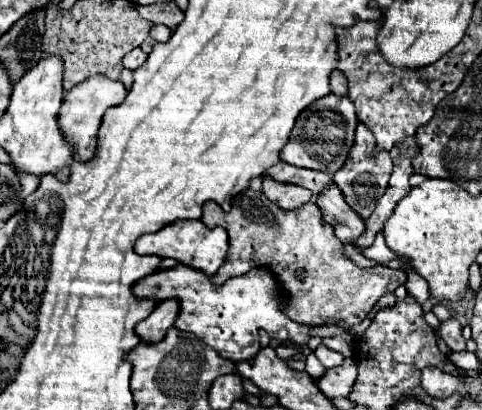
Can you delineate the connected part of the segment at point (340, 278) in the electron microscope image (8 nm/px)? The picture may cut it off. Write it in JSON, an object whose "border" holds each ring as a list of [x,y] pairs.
{"border":[[[247,188],[235,196],[229,212],[223,212],[213,202],[205,204],[201,222],[207,228],[223,226],[229,234],[229,262],[225,262],[211,282],[225,284],[225,280],[243,276],[253,268],[269,268],[283,290],[285,314],[297,324],[343,324],[351,328],[371,312],[373,304],[383,294],[395,292],[407,278],[403,270],[383,266],[359,268],[345,258],[343,242],[337,240],[333,228],[321,220],[321,212],[313,202],[307,202],[299,210],[285,212],[269,202],[263,192]]]}

